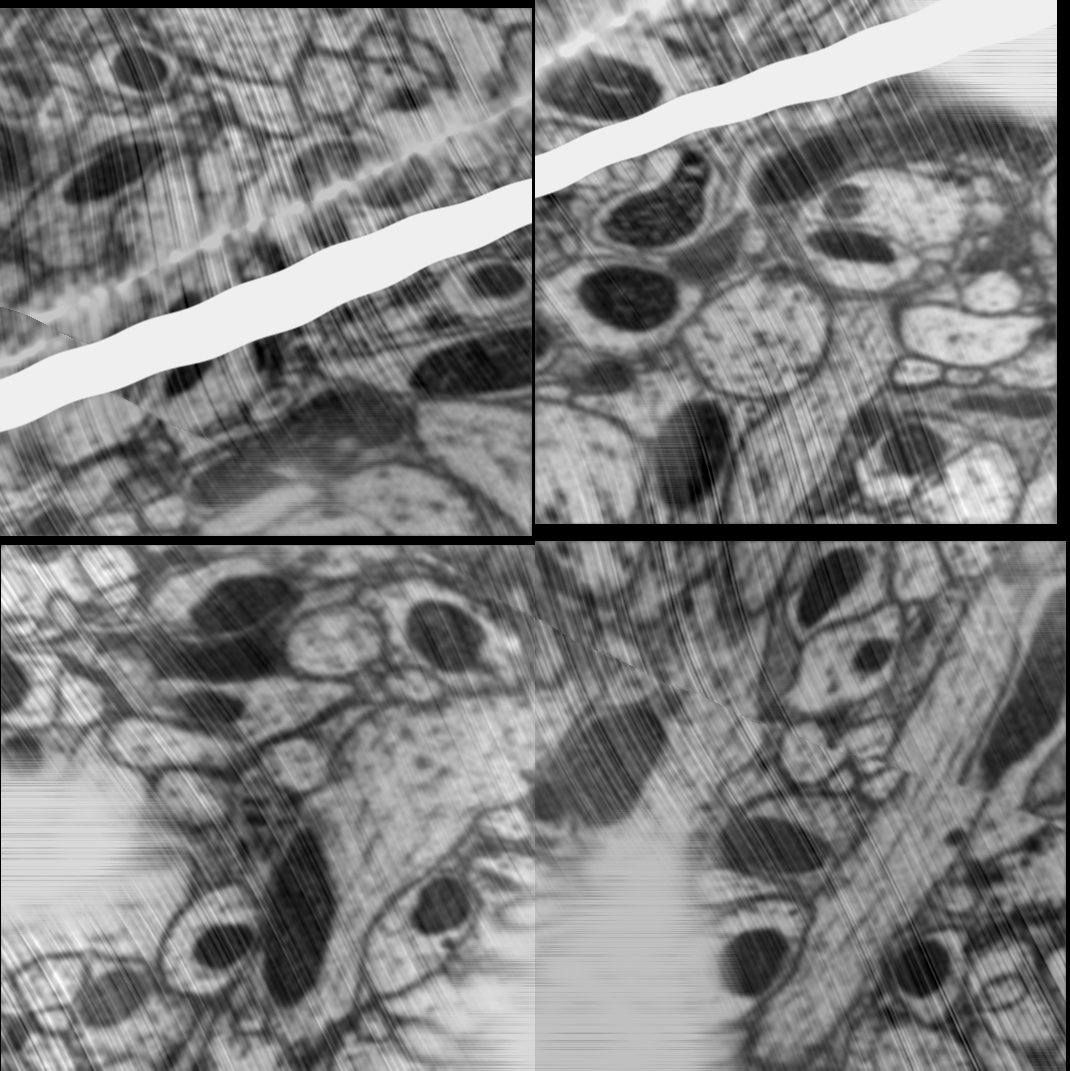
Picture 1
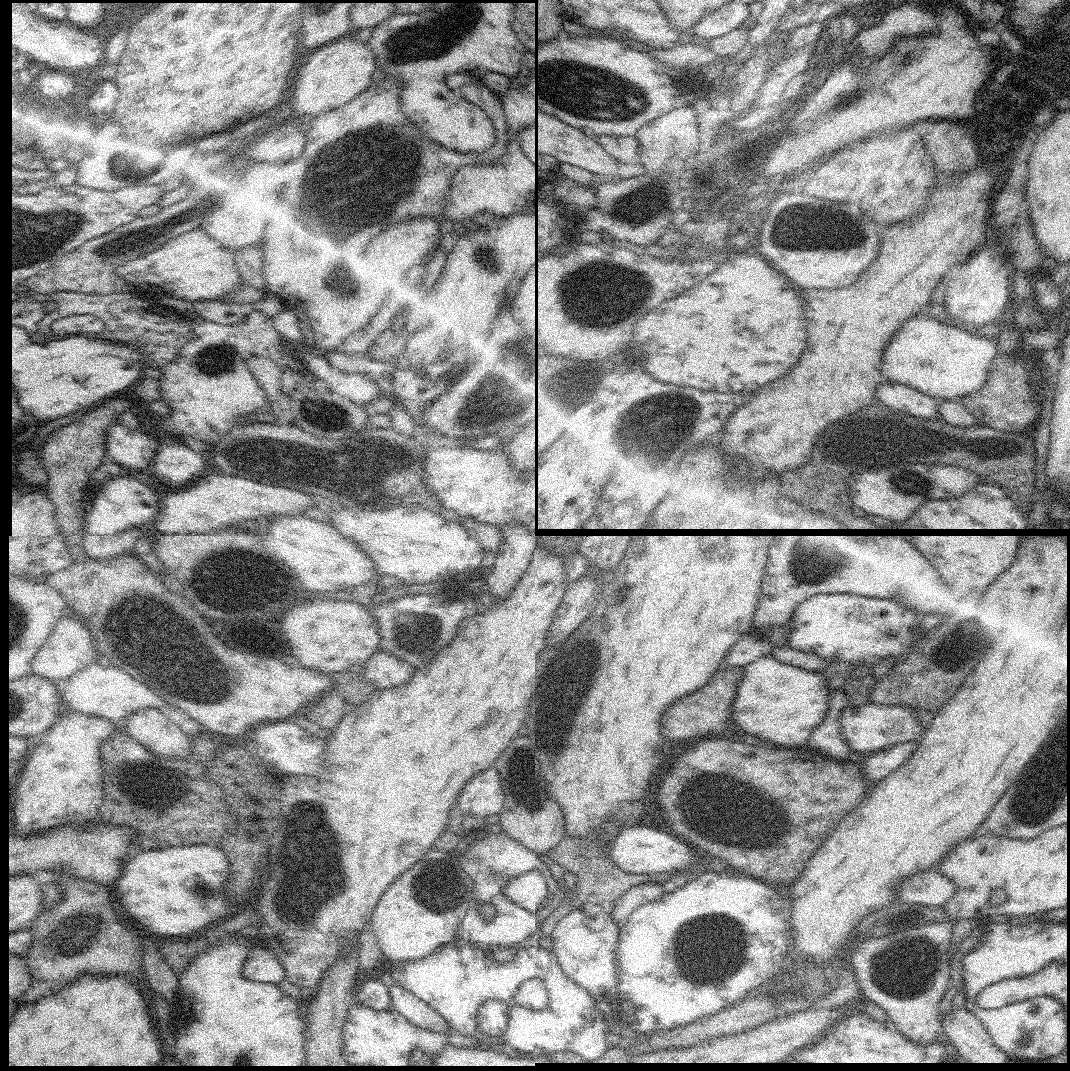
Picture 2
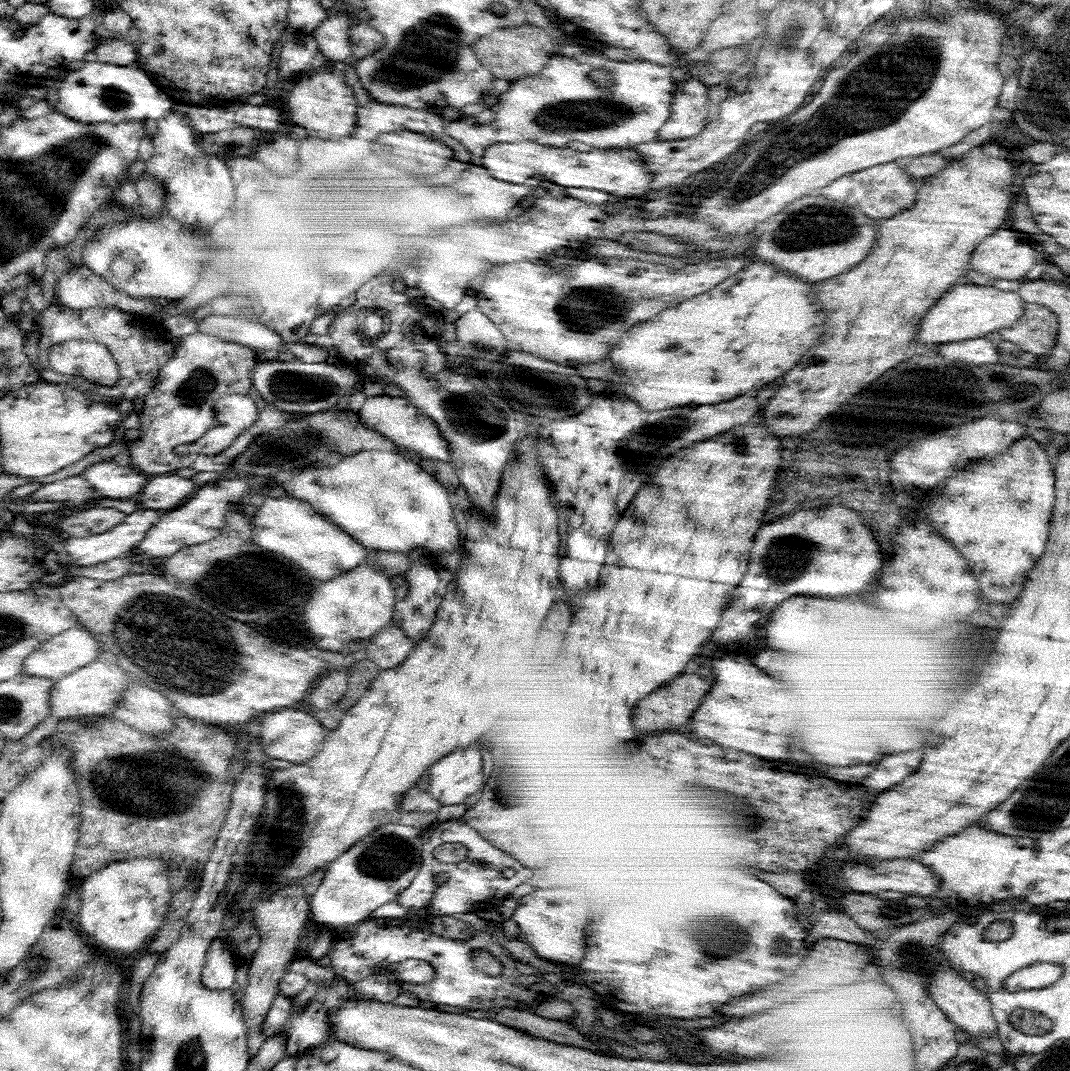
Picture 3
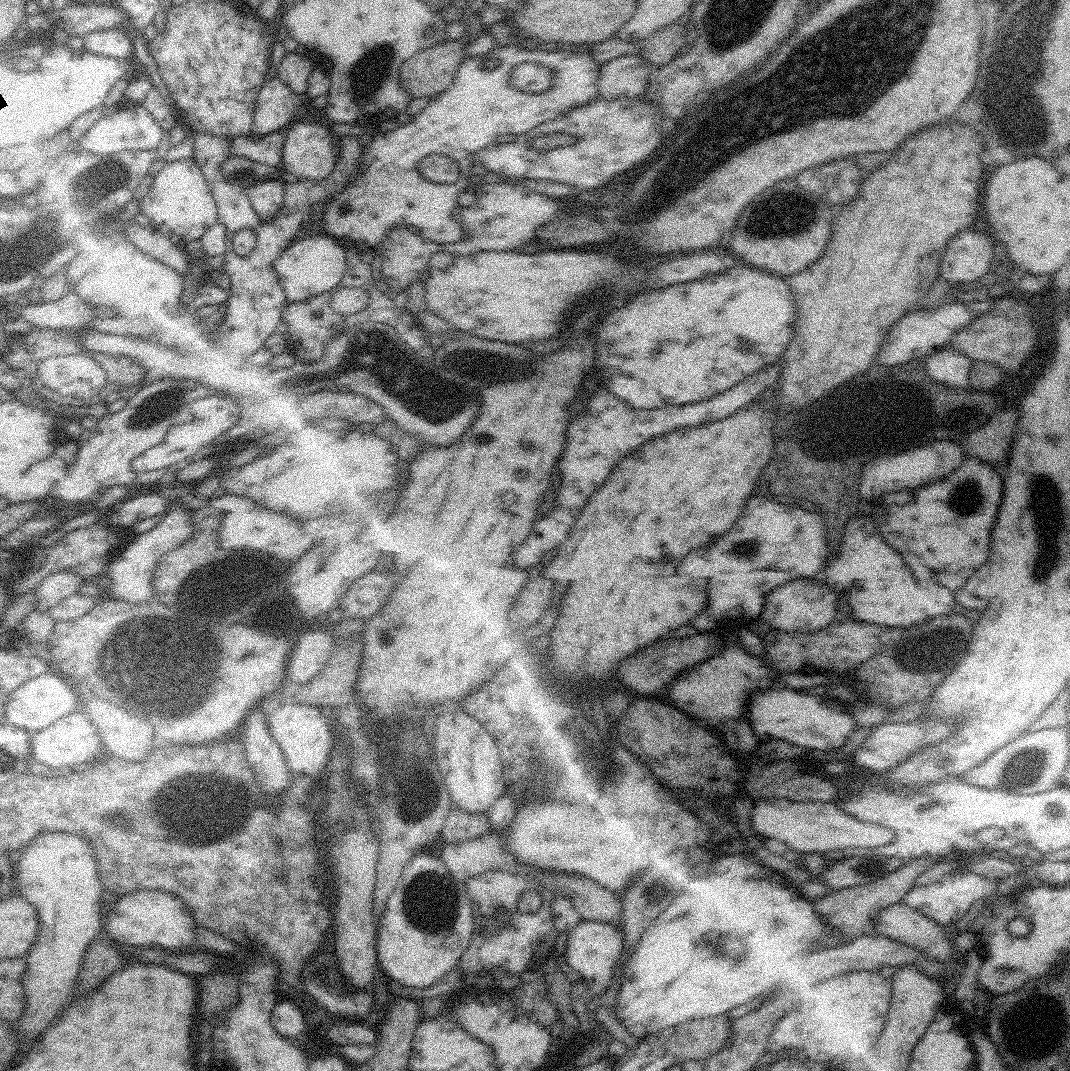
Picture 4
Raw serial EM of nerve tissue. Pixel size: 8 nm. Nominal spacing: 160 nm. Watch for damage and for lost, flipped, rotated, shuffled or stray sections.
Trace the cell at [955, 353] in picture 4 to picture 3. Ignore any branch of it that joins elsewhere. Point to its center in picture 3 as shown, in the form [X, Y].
[979, 352]

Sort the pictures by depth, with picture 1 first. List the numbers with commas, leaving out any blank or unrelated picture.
1, 2, 3, 4

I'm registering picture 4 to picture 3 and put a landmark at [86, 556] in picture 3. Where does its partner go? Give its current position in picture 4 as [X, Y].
[66, 587]

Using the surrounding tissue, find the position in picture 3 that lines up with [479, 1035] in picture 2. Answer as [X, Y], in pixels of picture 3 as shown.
[407, 1000]

